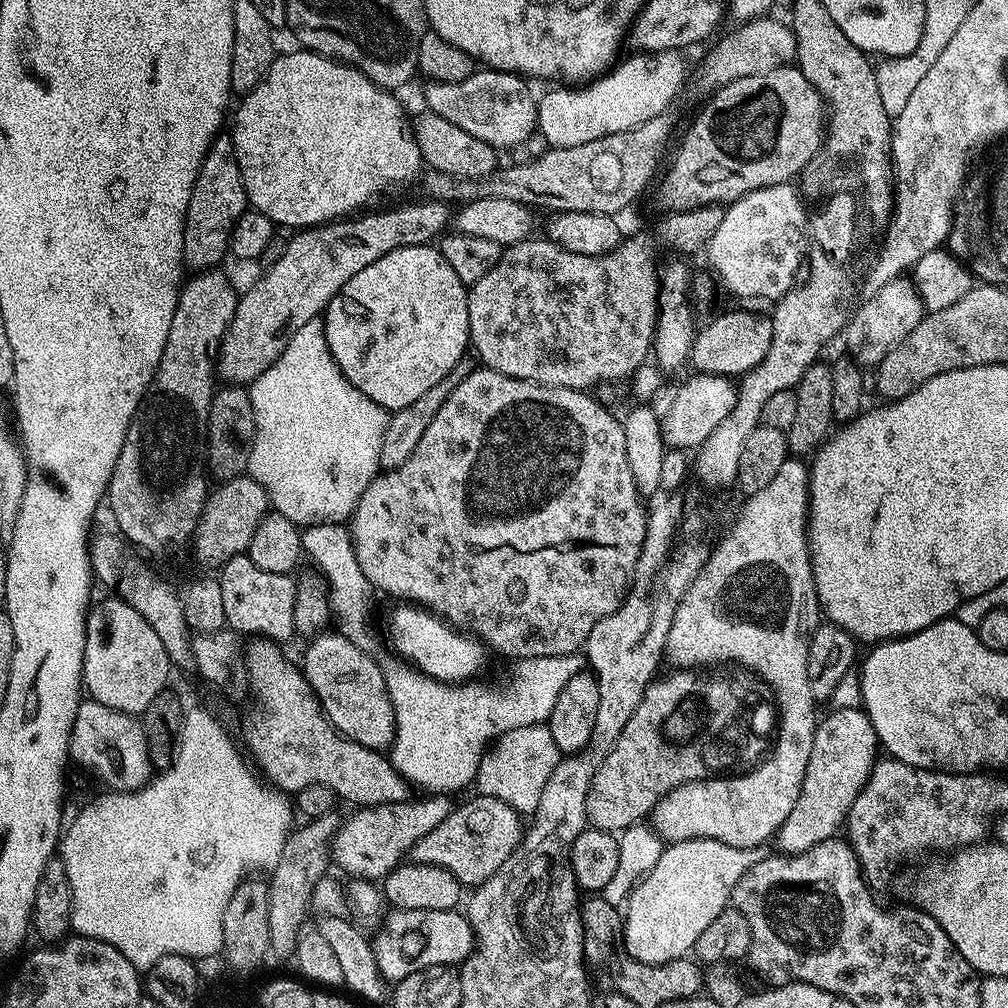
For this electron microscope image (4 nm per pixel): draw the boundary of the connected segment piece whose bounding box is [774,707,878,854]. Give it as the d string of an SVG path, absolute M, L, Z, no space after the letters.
M863 707L837 708L829 713L816 725L814 747L810 750L810 762L806 762L806 778L802 778L798 802L794 802L794 810L790 810L774 837L784 854L810 850L818 842L833 839L839 833L836 831L845 827L850 806L854 806L854 798L858 798L878 759L876 731Z

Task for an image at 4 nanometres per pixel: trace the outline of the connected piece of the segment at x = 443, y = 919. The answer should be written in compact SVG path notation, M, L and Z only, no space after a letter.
M398 908L389 911L389 916L383 917L384 932L371 937L371 946L374 958L377 960L378 970L381 977L388 982L395 982L406 978L410 974L422 968L429 968L432 965L446 964L459 966L464 963L474 947L474 933L468 925L468 917L460 910L406 910Z

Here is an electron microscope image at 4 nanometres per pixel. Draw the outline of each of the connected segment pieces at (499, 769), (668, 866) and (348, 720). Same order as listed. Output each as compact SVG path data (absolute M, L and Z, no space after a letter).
M531 723L521 724L492 742L480 759L474 781L479 795L498 798L521 814L535 812L549 776L562 758L547 725Z
M716 839L679 840L667 845L651 871L629 893L622 918L624 950L636 961L648 965L683 959L695 947L699 935L729 907L733 891L743 874L756 864L761 856L759 849L728 846Z
M328 631L309 639L312 641L304 652L302 663L304 677L337 732L367 748L387 749L396 738L396 715L388 697L384 671L377 657L367 656L361 645L350 642L339 631Z

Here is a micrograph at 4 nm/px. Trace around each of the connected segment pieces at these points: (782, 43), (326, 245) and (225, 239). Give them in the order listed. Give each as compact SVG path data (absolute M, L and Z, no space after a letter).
M765 14L736 26L729 36L724 36L704 56L698 70L698 84L704 94L711 93L721 84L754 74L766 74L775 68L787 68L796 59L796 33L787 23L775 20L775 15Z
M423 199L416 200L413 204L404 204L401 208L388 208L385 212L372 212L369 216L360 214L355 218L341 218L330 224L318 224L315 228L297 231L293 235L296 237L285 243L282 258L278 258L274 266L266 269L263 273L265 276L253 288L248 288L245 292L243 289L242 295L237 299L234 316L220 339L218 355L214 360L219 379L221 376L224 379L221 381L232 386L251 385L253 380L257 380L275 362L278 354L282 354L282 350L288 345L288 337L296 328L317 319L342 290L342 286L350 282L354 274L358 274L358 270L366 270L370 262L378 262L378 258L390 254L390 250L419 244L431 245L449 227L449 205L443 200Z
M230 142L220 143L211 144L200 164L184 219L184 263L192 270L215 269L219 265L216 263L229 255L232 227L249 207L234 146Z

